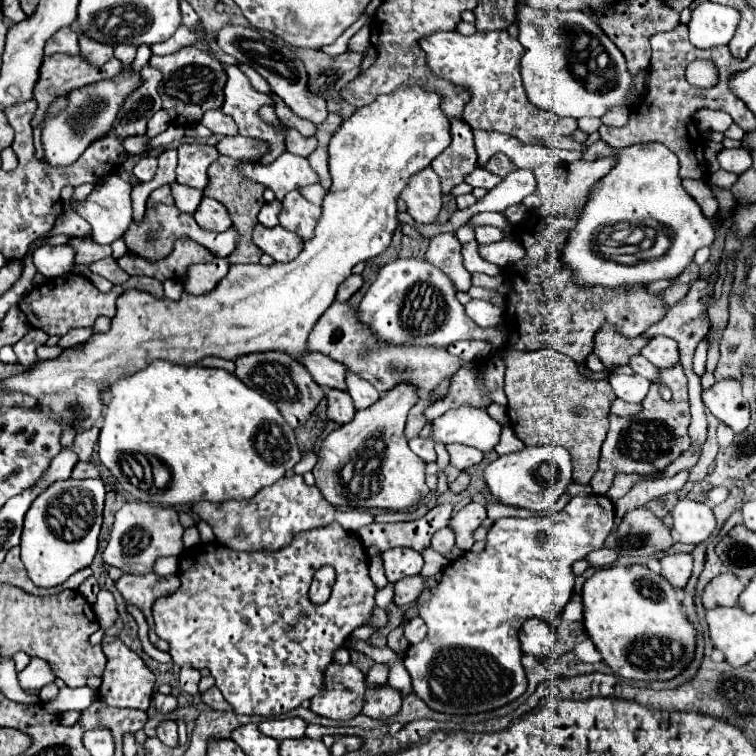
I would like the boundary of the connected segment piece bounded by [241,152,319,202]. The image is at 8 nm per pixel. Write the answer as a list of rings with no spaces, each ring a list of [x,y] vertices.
[[[291,152],[281,154],[269,166],[263,166],[259,162],[257,164],[243,162],[241,164],[241,172],[247,178],[251,178],[255,182],[261,182],[267,188],[271,188],[275,192],[275,198],[279,202],[285,198],[285,194],[289,190],[303,188],[303,186],[309,186],[309,184],[317,184],[319,182],[319,176],[309,166],[309,160],[307,158],[301,158],[301,156],[295,156]]]

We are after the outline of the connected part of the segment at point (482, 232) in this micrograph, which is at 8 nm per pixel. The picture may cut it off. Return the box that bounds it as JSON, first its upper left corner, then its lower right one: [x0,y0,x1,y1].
[475,226,505,244]

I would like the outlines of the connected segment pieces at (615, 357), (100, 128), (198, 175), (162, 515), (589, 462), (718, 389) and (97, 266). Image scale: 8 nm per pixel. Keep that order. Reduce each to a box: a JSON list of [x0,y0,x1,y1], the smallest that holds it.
[[595,322,649,370],[41,44,141,166],[177,144,219,190],[103,502,183,574],[505,348,615,484],[703,380,749,434],[87,258,129,284]]

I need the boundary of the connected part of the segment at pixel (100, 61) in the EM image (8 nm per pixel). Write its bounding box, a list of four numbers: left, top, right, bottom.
[79,34,113,66]

